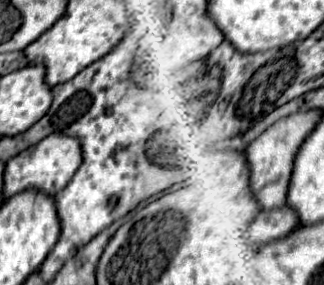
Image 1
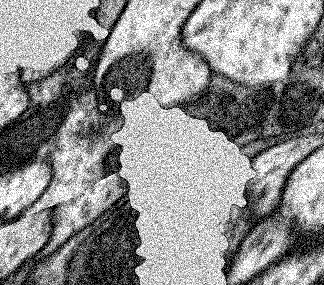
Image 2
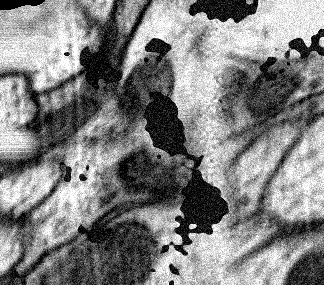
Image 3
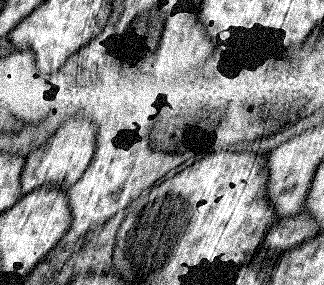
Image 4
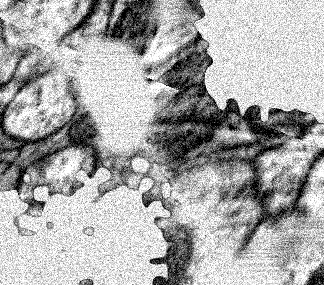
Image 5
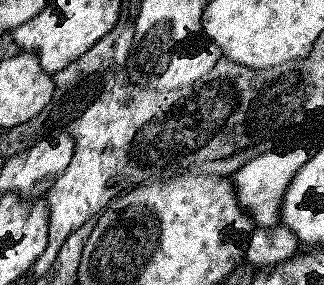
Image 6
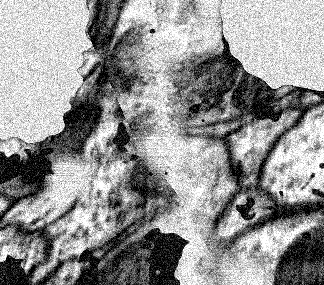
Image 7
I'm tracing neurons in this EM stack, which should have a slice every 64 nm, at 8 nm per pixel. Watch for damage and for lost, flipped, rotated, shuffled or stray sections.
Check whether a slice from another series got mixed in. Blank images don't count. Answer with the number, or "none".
none

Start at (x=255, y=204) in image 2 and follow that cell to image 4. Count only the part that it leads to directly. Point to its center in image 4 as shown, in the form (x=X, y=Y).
(x=292, y=169)

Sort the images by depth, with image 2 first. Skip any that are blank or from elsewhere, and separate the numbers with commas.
2, 3, 7, 6, 5, 1, 4

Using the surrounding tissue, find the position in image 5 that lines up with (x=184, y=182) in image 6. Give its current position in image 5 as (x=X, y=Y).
(x=193, y=180)

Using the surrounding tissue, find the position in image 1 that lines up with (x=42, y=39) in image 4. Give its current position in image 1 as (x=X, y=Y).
(x=58, y=53)

